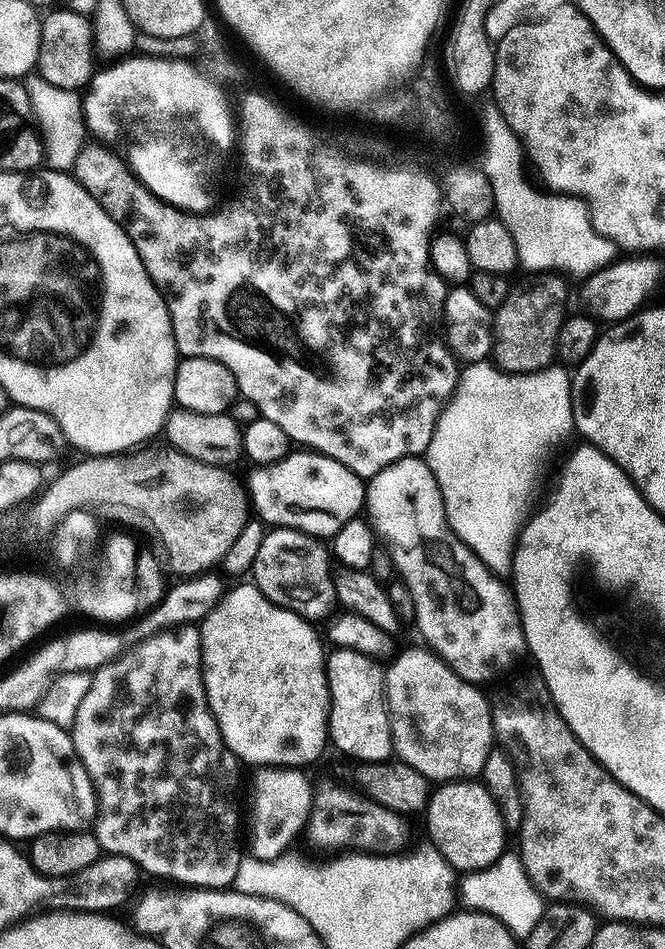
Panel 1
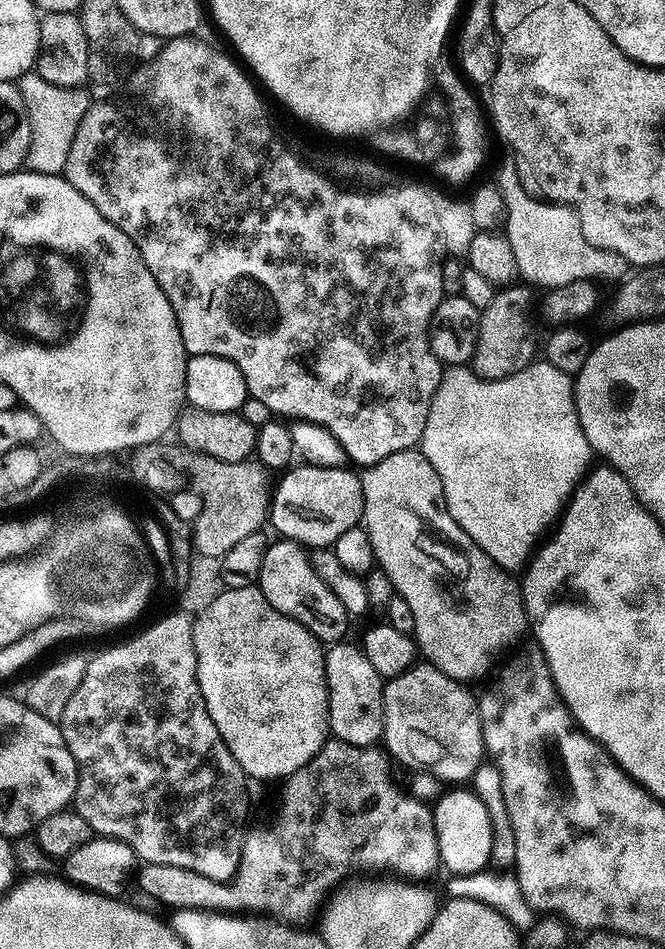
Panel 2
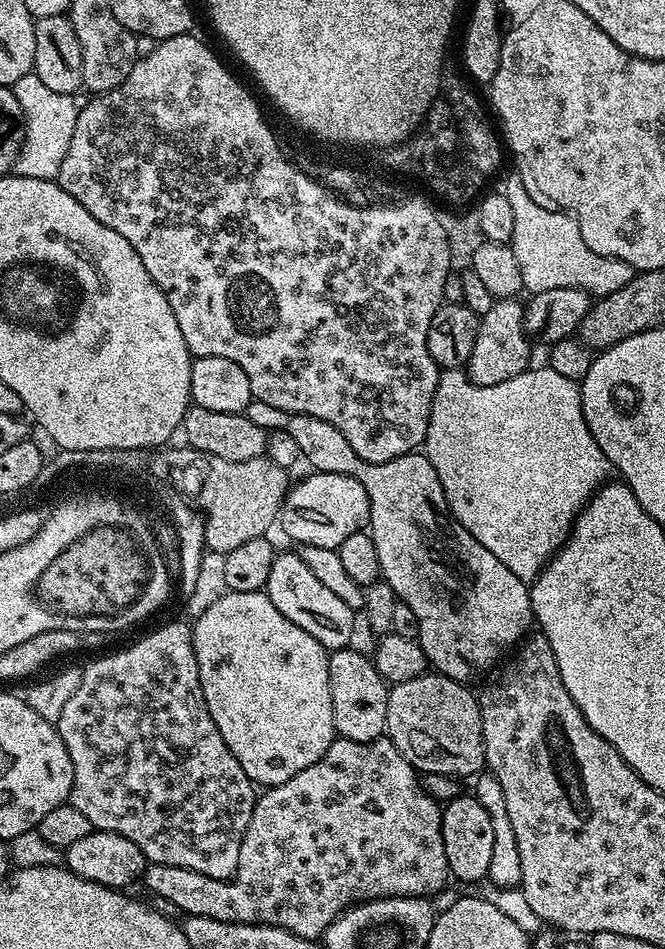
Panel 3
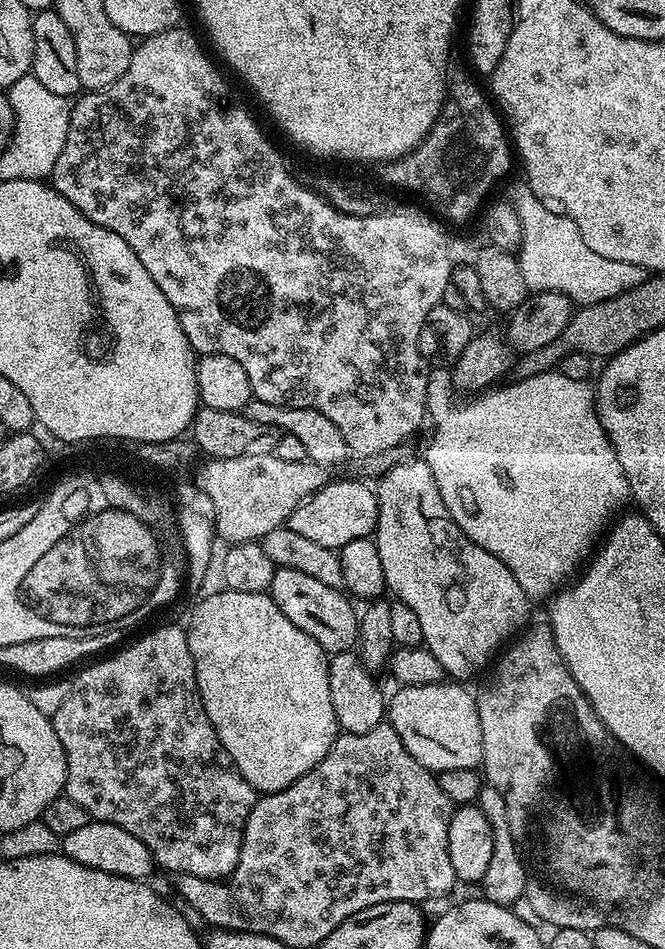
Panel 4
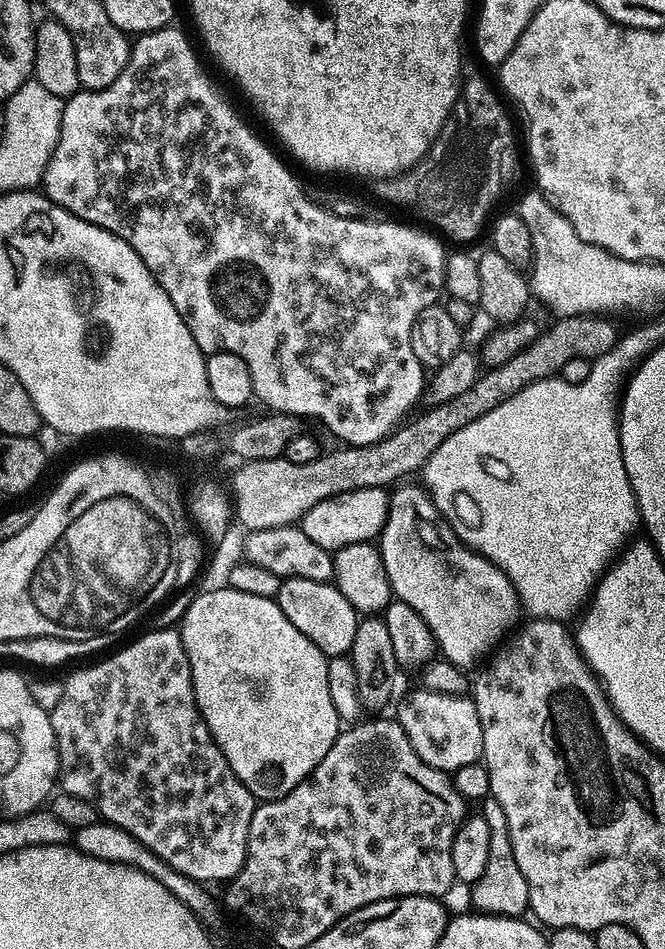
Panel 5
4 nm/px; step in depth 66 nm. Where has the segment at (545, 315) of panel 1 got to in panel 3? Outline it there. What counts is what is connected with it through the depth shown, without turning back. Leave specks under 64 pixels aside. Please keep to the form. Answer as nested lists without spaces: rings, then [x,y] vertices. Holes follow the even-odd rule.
[[[516,298],[493,302],[489,312],[480,317],[478,338],[466,365],[469,380],[478,386],[494,386],[528,371],[528,355],[532,352],[528,339],[530,336],[524,327],[524,304]]]

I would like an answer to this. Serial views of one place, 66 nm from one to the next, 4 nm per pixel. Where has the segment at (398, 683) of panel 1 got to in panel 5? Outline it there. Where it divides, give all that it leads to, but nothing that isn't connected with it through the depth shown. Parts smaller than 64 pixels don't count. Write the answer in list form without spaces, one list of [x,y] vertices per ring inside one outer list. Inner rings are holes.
[[[417,690],[401,702],[394,716],[399,720],[402,730],[406,730],[406,738],[410,738],[410,746],[418,758],[430,766],[451,774],[462,766],[477,763],[483,757],[484,723],[478,718],[475,699],[467,695],[451,696]]]

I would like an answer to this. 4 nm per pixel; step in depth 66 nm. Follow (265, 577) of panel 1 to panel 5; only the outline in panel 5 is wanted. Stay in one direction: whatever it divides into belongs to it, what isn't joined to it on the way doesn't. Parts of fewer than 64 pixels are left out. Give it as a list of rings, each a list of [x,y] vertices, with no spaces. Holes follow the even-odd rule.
[[[289,576],[281,579],[280,589],[274,599],[282,614],[286,614],[286,618],[290,618],[290,622],[294,622],[294,626],[298,626],[298,630],[302,630],[302,634],[306,634],[306,638],[310,638],[310,642],[314,642],[314,646],[318,646],[318,650],[322,650],[325,656],[349,655],[354,643],[358,614],[350,602],[342,598],[335,583],[323,584],[310,578]]]

